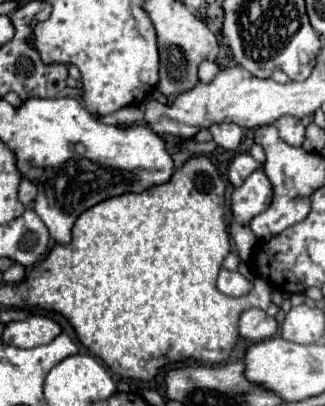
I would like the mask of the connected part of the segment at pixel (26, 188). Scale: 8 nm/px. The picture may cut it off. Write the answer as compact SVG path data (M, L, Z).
M23 179L21 185L19 185L19 201L23 205L31 205L33 199L35 199L35 193L37 193L37 185L27 181L27 179Z

